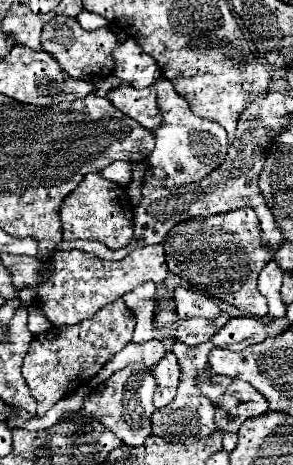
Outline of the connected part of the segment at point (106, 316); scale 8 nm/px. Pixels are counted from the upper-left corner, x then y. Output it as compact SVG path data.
M117 299L115 303L109 303L97 311L97 315L91 319L85 319L77 325L51 327L49 331L37 335L31 341L23 363L23 377L37 401L37 415L45 415L59 399L87 385L89 379L95 377L101 367L133 339L133 329L135 319L129 315L125 303Z

